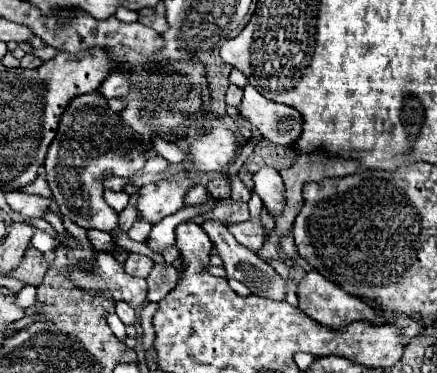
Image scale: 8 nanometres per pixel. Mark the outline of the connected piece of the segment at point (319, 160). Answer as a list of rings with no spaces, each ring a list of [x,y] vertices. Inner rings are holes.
[[[322,151],[318,153],[312,153],[312,155],[298,155],[296,157],[296,163],[288,169],[282,169],[280,175],[284,179],[284,185],[286,185],[286,209],[282,215],[274,217],[276,219],[276,231],[270,231],[270,241],[264,243],[262,251],[258,253],[260,259],[278,259],[278,243],[280,243],[280,237],[290,233],[292,225],[294,225],[294,219],[298,215],[298,211],[302,209],[302,185],[308,183],[308,181],[320,181],[320,179],[328,179],[328,177],[346,177],[346,175],[352,175],[360,171],[360,163],[358,161],[352,161],[352,159],[342,159],[342,157],[332,157],[332,155],[326,155]]]

